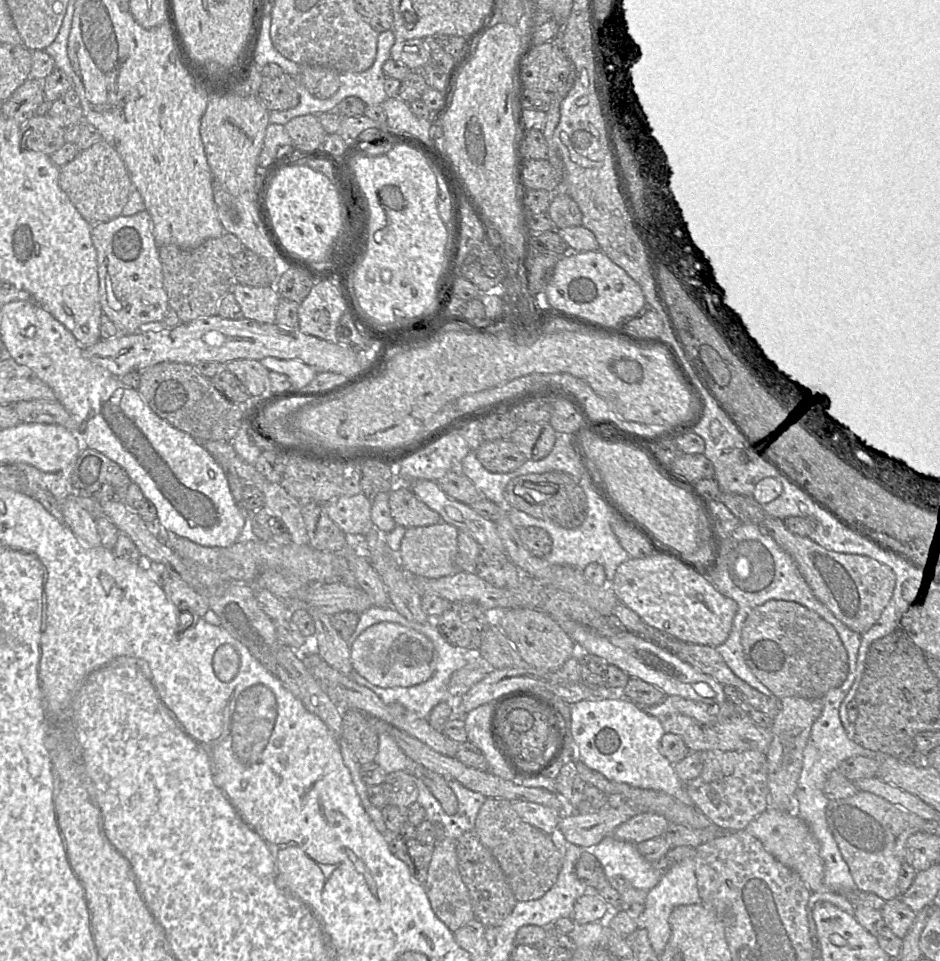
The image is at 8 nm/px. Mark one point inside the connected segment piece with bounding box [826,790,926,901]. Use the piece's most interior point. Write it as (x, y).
(871, 833)

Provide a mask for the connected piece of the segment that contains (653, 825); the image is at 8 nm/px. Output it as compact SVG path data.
M638 812L625 823L619 825L611 835L621 841L639 844L662 835L669 824L669 821L662 815Z

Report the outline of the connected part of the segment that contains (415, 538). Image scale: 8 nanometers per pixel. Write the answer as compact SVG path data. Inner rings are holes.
M440 522L440 523L429 525L429 526L408 528L401 541L400 550L397 554L398 554L398 559L400 560L400 565L408 573L408 575L412 574L414 576L421 576L426 578L440 578L440 577L454 574L457 571L463 571L463 570L458 570L457 564L456 564L456 556L458 554L458 529L455 526L448 524L446 522Z

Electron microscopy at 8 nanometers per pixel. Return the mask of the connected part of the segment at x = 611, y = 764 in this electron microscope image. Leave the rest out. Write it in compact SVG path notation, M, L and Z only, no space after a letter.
M621 696L584 699L571 705L571 734L580 760L607 779L628 785L662 791L683 804L693 806L685 783L660 751L665 731L661 722L629 699Z

